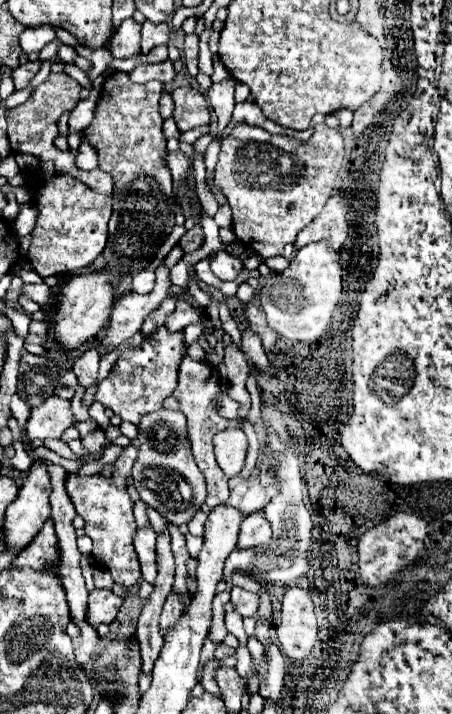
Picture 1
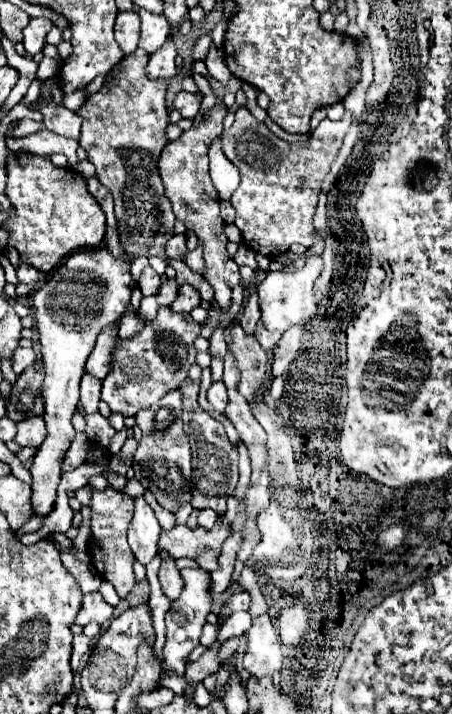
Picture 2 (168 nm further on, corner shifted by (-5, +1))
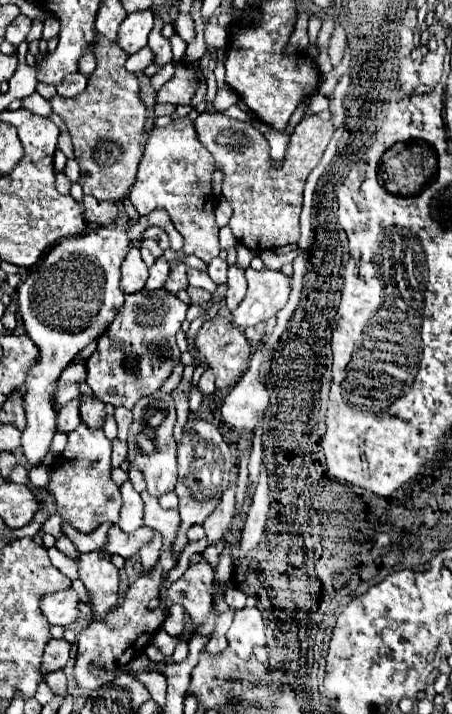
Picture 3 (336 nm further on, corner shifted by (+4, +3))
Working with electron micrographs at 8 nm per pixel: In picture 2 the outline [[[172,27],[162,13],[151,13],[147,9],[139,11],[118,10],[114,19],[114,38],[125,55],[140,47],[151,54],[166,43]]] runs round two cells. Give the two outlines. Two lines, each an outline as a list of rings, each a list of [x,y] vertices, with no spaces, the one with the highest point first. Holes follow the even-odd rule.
[[[139,8],[140,36],[138,47],[151,54],[166,43],[172,27],[162,13],[151,13],[147,9]]]
[[[118,10],[114,19],[114,38],[125,55],[130,55],[138,47],[140,36],[140,18],[137,11]]]

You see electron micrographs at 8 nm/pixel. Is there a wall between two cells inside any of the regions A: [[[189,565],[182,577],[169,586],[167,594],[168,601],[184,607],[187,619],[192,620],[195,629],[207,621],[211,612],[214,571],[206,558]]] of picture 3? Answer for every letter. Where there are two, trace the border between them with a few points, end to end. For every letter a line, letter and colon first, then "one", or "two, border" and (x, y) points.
A: one

